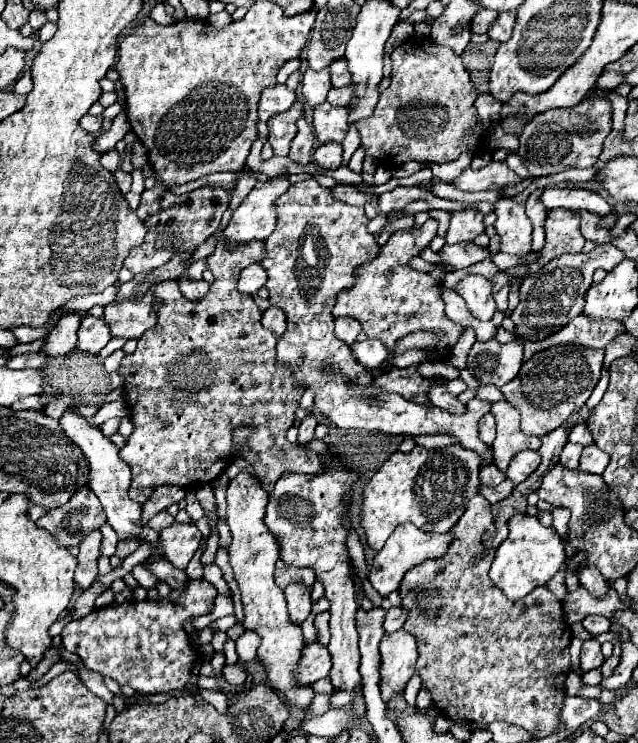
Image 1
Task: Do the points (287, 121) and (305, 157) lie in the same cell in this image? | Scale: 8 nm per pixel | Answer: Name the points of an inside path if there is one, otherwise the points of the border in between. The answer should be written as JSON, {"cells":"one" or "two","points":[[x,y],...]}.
{"cells":"two","points":[[288,155],[291,143],[295,138],[296,132],[298,131],[297,121],[299,121],[300,118],[304,118]]}

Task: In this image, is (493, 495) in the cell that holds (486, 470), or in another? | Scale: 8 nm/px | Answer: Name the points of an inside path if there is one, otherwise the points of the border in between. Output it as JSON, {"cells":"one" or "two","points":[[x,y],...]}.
{"cells":"two","points":[[482,484],[489,487],[496,487],[497,485],[500,485],[506,478]]}

